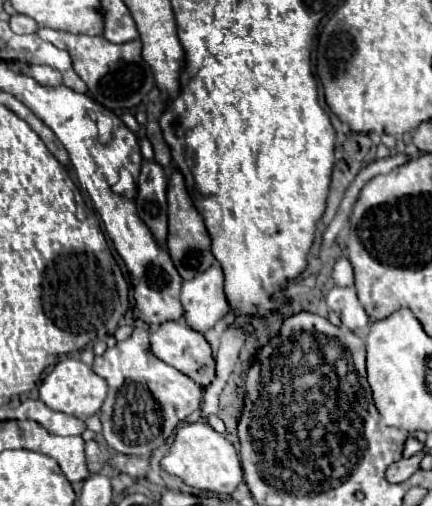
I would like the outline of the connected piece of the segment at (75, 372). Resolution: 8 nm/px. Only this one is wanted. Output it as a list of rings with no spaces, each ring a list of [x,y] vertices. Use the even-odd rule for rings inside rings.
[[[70,356],[62,358],[52,368],[52,372],[46,374],[46,378],[40,384],[40,400],[48,408],[52,408],[56,412],[76,416],[80,420],[86,420],[86,418],[94,416],[94,414],[98,414],[100,408],[102,408],[104,398],[106,398],[106,382],[104,382],[104,378],[96,376],[92,372],[92,368],[82,364],[78,358],[70,358]]]

